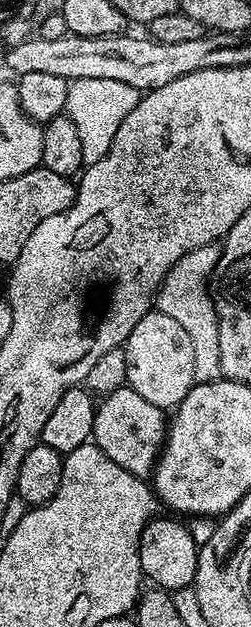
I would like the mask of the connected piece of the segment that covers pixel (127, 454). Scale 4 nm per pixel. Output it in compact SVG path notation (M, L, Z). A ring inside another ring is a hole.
M124 385L104 396L96 404L92 442L96 443L119 469L127 469L132 475L148 476L165 446L167 415L164 410L151 405L146 398L139 397L132 388Z

